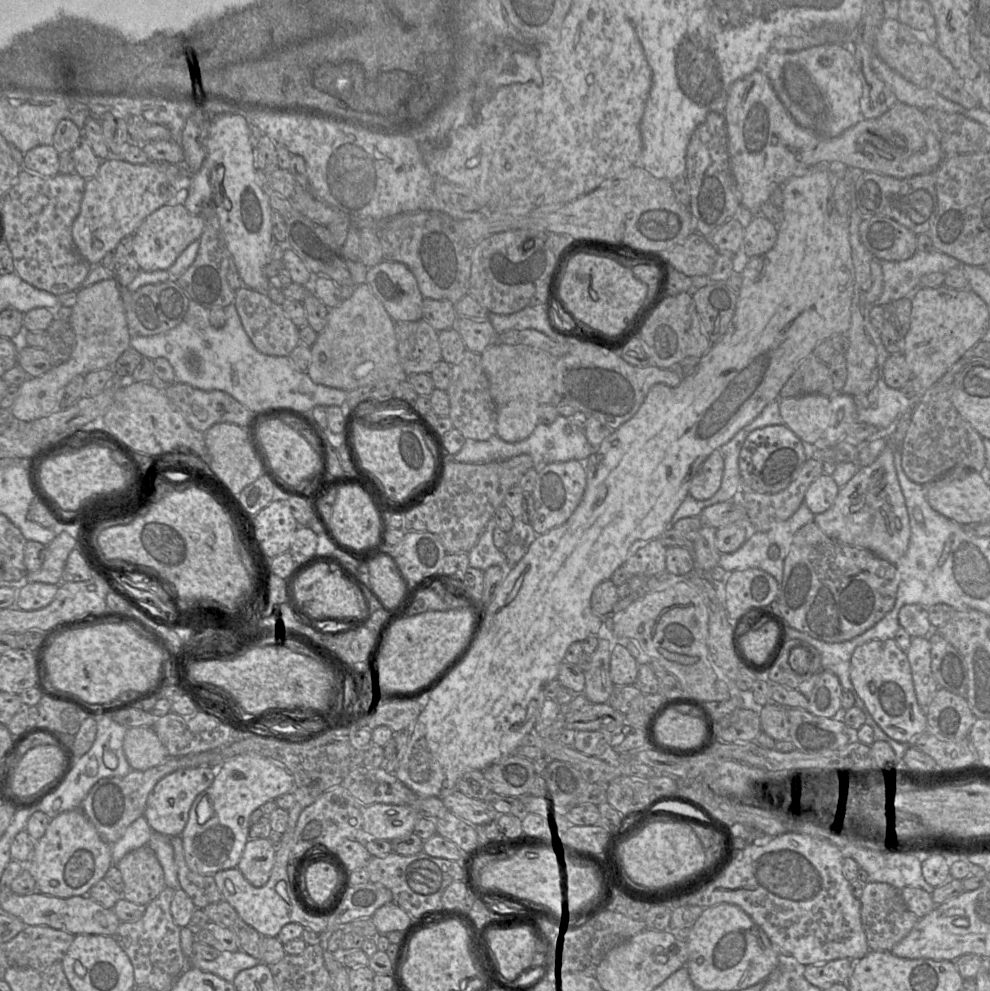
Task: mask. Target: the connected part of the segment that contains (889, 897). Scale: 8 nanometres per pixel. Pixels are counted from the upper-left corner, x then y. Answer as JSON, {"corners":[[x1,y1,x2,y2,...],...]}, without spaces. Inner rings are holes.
{"corners":[[867,882,859,900,861,922,866,935,867,944,871,951,891,951,895,944,909,934,919,920,919,918,907,908,902,898,901,890,888,883]]}

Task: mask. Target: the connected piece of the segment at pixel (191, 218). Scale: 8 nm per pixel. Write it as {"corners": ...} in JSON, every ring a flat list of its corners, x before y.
{"corners":[[169,202,155,210,133,235,133,255,141,271,168,270,188,245,199,240,204,226,205,220,201,215,192,215,177,202]]}

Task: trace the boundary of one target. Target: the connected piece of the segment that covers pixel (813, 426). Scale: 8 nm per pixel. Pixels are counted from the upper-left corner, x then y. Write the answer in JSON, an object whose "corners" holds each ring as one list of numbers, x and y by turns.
{"corners":[[804,394,778,401,784,424,803,442,818,445,831,420,830,397]]}

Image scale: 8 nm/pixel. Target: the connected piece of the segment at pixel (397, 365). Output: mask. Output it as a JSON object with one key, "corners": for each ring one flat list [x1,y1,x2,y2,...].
{"corners":[[367,283,354,286,354,292,349,299,330,309,327,324,318,333,310,352,311,362,306,373,316,384,351,391,386,379,396,379,400,382,407,380,408,375,399,360,395,322]]}

